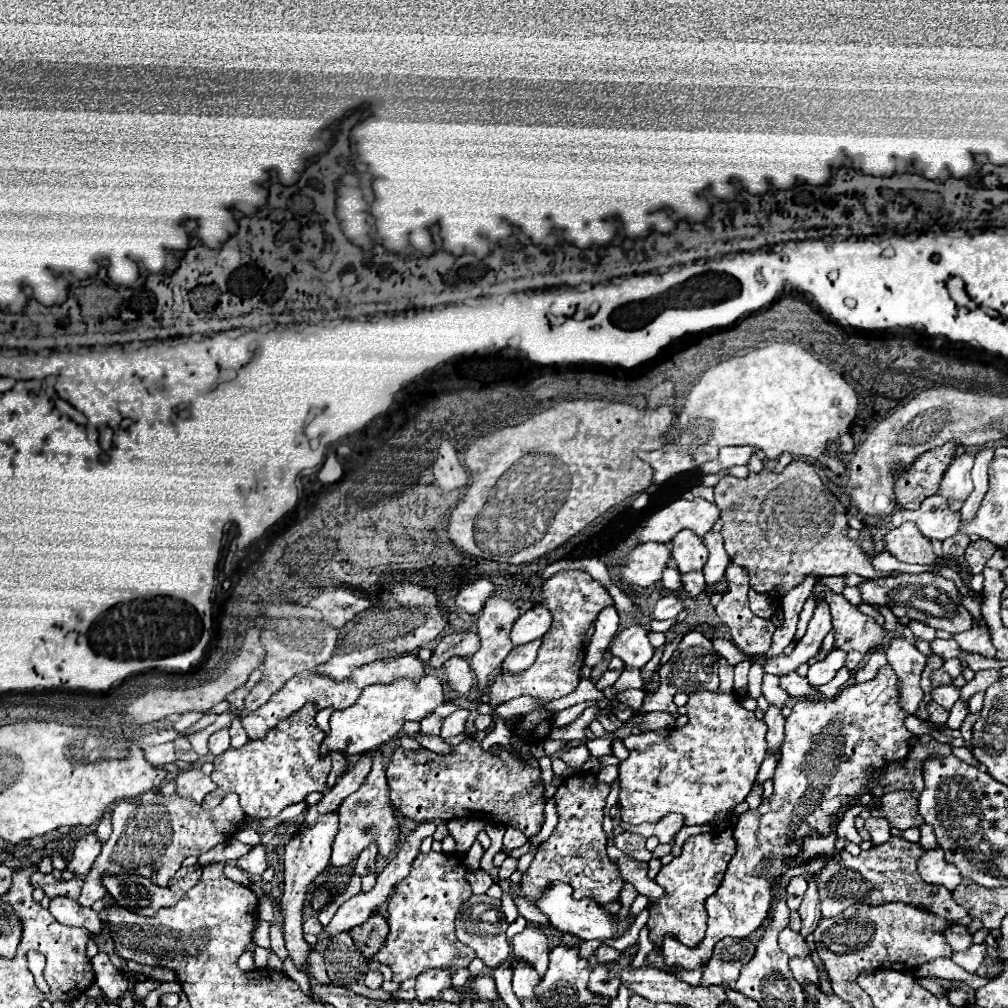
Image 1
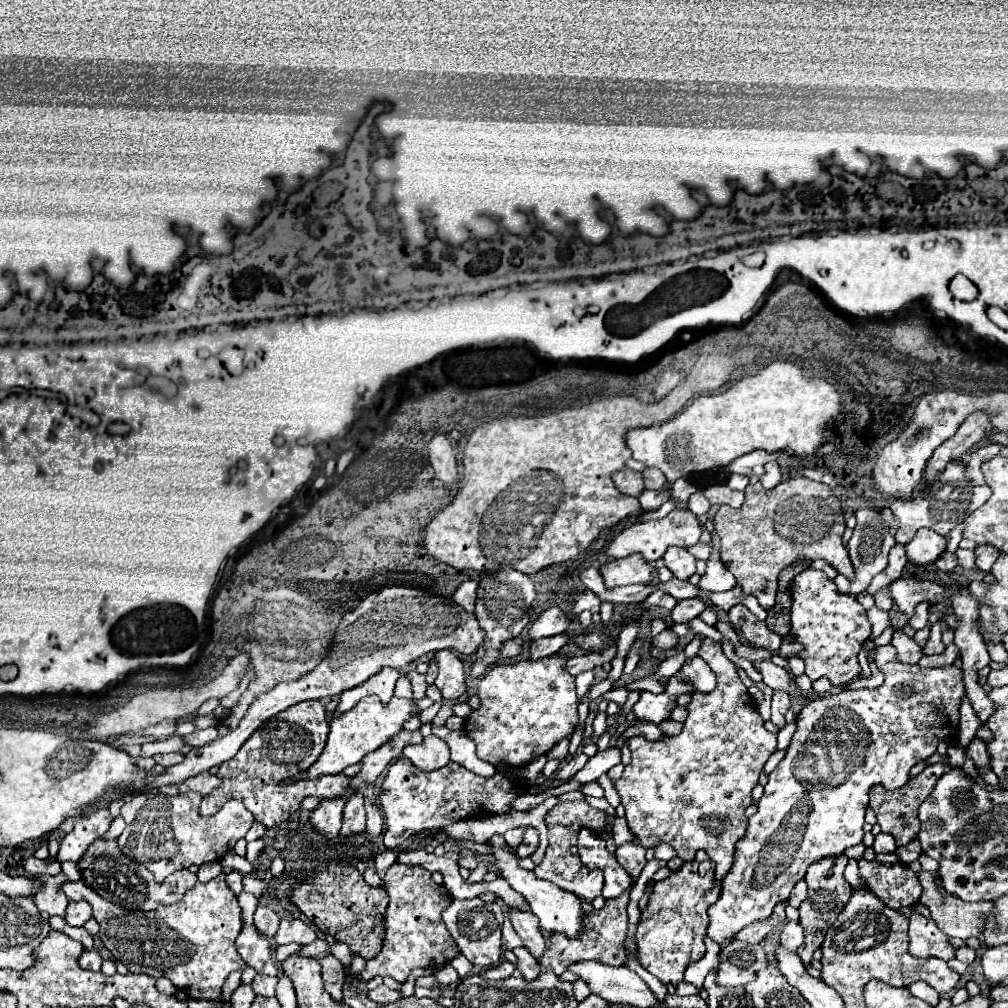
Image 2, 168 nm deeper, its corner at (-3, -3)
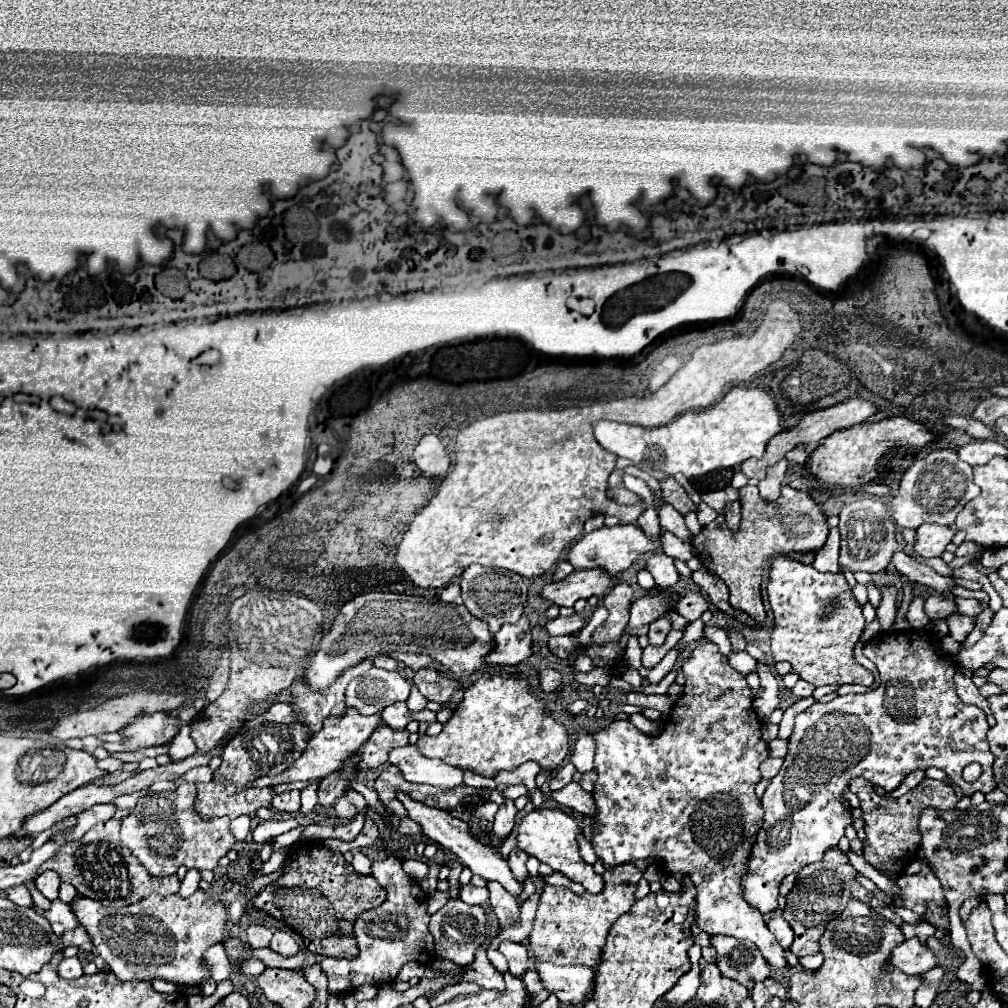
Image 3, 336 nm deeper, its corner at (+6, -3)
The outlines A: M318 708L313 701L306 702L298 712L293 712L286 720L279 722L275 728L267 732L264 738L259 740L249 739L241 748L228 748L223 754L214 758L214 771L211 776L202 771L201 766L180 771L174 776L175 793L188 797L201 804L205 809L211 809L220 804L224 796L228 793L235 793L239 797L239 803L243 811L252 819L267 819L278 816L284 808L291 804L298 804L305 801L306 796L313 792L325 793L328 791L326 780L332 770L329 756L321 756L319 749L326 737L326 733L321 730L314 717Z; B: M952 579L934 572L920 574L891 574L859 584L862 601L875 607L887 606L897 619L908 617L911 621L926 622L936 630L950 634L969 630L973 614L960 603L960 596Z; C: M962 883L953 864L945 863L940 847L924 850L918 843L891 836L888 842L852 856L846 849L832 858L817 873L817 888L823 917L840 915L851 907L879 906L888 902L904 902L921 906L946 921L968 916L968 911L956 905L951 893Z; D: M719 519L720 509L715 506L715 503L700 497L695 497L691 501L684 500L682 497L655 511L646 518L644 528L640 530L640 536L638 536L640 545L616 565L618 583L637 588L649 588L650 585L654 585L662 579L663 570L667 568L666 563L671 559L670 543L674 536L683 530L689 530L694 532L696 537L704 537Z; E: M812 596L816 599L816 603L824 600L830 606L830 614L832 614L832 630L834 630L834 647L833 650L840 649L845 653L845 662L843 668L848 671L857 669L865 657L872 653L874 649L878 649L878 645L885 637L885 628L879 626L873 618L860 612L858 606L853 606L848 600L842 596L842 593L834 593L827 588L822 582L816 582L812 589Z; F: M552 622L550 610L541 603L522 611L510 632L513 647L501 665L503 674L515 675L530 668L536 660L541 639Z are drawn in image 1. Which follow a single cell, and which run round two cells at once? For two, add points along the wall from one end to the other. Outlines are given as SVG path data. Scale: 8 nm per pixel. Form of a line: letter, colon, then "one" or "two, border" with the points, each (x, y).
A: two, border (211, 776), (210, 779), (216, 787), (201, 803)
B: one
C: two, border (925, 850), (917, 860), (916, 865), (920, 877), (926, 883), (943, 886), (951, 892)
D: two, border (640, 543), (656, 541), (669, 544)
E: one
F: two, border (540, 639), (536, 638), (513, 647)

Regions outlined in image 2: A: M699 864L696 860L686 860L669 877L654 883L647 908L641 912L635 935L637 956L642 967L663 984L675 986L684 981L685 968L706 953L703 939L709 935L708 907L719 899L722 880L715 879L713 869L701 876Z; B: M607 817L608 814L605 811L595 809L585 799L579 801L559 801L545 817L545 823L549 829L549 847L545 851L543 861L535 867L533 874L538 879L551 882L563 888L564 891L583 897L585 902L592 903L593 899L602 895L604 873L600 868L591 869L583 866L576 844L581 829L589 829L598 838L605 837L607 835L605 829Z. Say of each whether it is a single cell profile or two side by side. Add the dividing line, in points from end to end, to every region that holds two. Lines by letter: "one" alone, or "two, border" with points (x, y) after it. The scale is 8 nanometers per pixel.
A: one
B: one

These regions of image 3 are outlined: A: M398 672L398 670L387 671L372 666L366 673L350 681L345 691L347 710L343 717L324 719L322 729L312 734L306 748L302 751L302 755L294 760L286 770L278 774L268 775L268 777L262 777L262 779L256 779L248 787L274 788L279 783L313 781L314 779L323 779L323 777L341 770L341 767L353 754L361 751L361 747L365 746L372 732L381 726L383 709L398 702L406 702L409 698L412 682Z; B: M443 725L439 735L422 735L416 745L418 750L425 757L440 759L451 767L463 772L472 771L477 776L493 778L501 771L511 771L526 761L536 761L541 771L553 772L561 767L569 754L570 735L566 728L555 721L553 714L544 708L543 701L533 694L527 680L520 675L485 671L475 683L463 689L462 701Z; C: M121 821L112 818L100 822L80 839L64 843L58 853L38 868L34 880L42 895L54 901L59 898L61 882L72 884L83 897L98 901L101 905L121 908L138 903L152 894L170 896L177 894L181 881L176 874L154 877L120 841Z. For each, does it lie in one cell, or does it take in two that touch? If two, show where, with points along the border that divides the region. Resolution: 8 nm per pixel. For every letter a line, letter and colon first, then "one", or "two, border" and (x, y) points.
A: two, border (347, 708), (351, 706), (365, 715), (375, 712), (380, 714)
B: one
C: two, border (35, 880), (42, 872), (51, 869), (59, 876), (61, 881)

